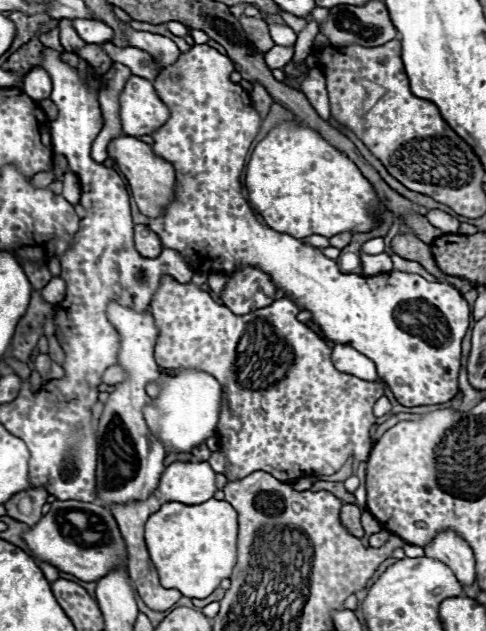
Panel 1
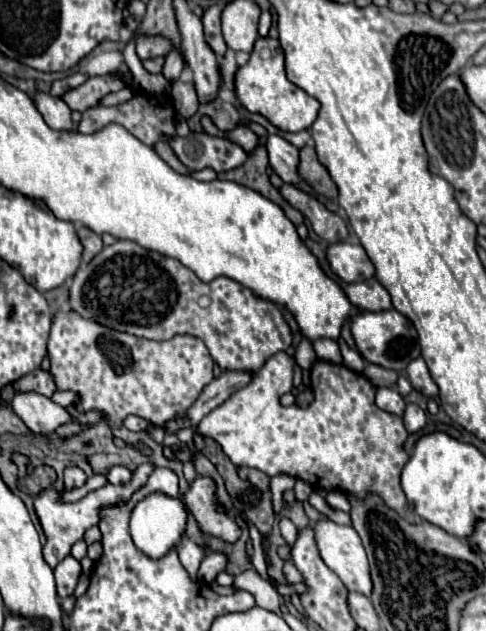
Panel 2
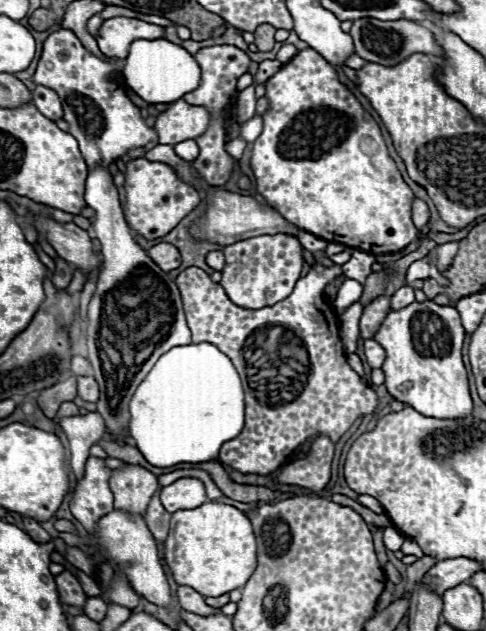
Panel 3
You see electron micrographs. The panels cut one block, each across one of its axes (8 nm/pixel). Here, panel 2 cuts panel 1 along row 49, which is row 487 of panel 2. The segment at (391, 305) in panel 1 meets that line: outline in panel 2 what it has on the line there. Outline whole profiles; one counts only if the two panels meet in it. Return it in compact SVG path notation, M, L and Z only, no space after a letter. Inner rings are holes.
M198 476L190 490L184 494L184 502L192 510L198 526L212 536L218 536L226 542L236 542L240 536L240 528L234 520L226 514L216 512L216 496L214 496L214 482L210 478Z

